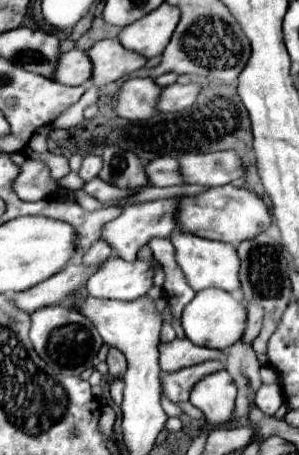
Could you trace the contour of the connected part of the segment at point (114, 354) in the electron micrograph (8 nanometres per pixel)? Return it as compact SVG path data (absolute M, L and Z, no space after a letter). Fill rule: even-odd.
M114 347L110 349L106 363L108 363L108 373L112 379L118 379L126 373L126 359L122 357L122 353L118 349L114 349Z

